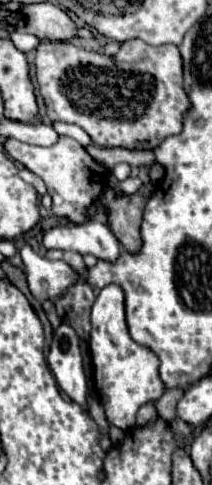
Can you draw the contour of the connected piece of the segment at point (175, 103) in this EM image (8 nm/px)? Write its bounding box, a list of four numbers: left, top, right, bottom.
[36,38,190,150]

